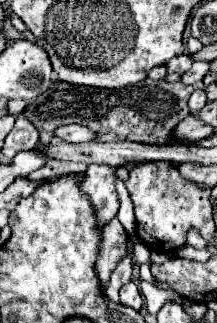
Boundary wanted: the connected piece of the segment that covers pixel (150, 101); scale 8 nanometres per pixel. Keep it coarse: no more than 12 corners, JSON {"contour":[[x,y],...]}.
{"contour":[[146,78],[122,90],[54,82],[22,112],[48,144],[84,124],[98,140],[174,144],[186,86]]}

